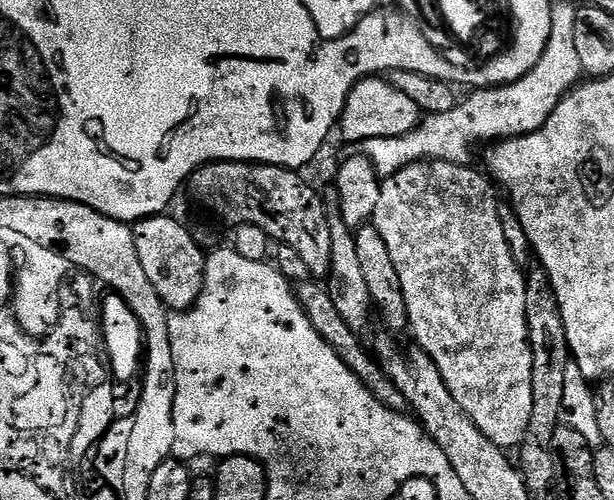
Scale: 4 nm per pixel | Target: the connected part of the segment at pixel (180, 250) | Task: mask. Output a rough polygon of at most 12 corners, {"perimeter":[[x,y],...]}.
{"perimeter":[[177,219],[134,223],[137,256],[168,311],[191,309],[205,250]]}

